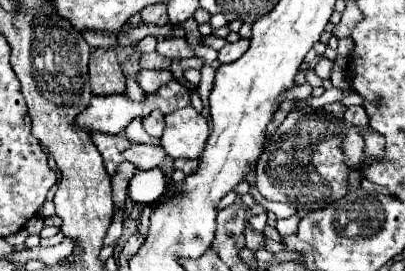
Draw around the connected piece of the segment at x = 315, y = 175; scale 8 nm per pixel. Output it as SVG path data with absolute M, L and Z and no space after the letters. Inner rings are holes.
M302 107L286 115L278 125L276 133L268 139L264 153L256 165L256 187L268 201L282 201L298 209L300 215L306 215L316 209L324 209L328 203L334 203L350 189L350 173L364 177L372 159L382 159L386 153L385 138L374 133L368 125L362 127L364 137L364 159L358 167L350 167L344 159L344 139L346 139L344 119L326 113L324 109Z

